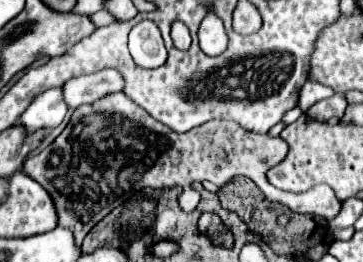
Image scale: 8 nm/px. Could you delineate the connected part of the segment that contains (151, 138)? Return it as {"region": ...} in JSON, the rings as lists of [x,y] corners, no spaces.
{"region":[[[111,94],[91,106],[83,104],[75,108],[71,122],[57,140],[43,148],[37,156],[27,156],[23,172],[51,192],[59,226],[71,228],[75,244],[81,244],[85,234],[115,206],[133,196],[135,190],[173,186],[187,188],[193,182],[205,180],[222,188],[233,176],[251,178],[271,202],[285,204],[293,212],[317,214],[327,220],[335,218],[341,202],[328,185],[320,184],[307,192],[293,194],[267,182],[267,170],[281,162],[285,154],[287,144],[283,144],[279,136],[271,138],[269,134],[255,134],[225,120],[211,120],[191,128],[189,132],[177,134],[151,118],[125,94]]]}

